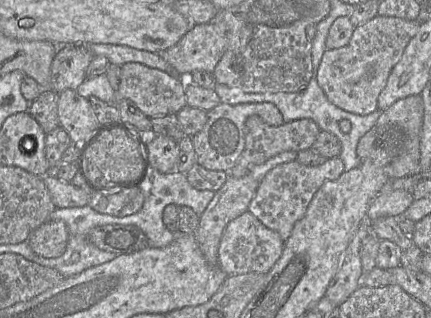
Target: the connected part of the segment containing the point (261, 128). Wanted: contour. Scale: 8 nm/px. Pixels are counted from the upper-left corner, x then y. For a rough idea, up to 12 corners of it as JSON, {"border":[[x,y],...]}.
{"border":[[247,118],[245,147],[225,172],[242,177],[285,151],[310,149],[321,129],[311,119],[270,126]]}

